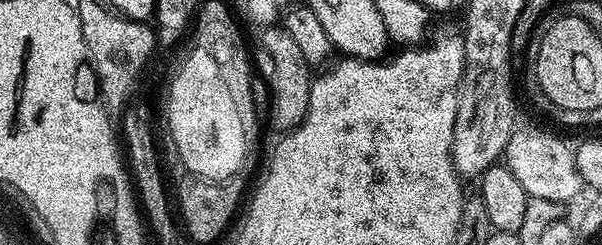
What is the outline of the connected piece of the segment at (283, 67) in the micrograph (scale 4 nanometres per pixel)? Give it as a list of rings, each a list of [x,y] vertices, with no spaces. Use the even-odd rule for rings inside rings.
[[[272,24],[260,34],[254,50],[254,66],[262,77],[268,81],[268,90],[272,93],[272,126],[279,132],[296,129],[308,115],[310,104],[310,88],[314,81],[310,64],[306,56],[302,56],[302,48],[290,37],[290,32],[283,25]]]

